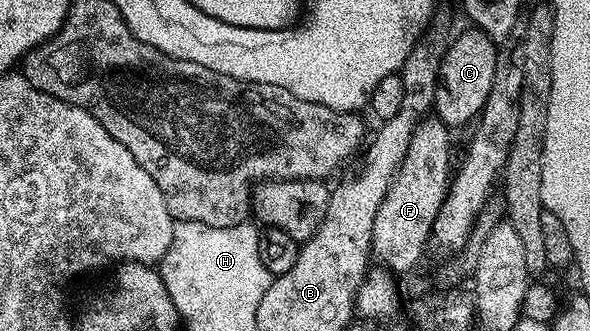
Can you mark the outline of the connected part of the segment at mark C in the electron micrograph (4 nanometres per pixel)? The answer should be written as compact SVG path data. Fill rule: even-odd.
M460 30L456 34L439 67L441 89L435 92L433 111L451 129L456 129L455 127L461 126L462 123L470 124L482 112L489 93L497 85L495 62L499 53L496 40L490 39L484 31L470 30L463 32Z

